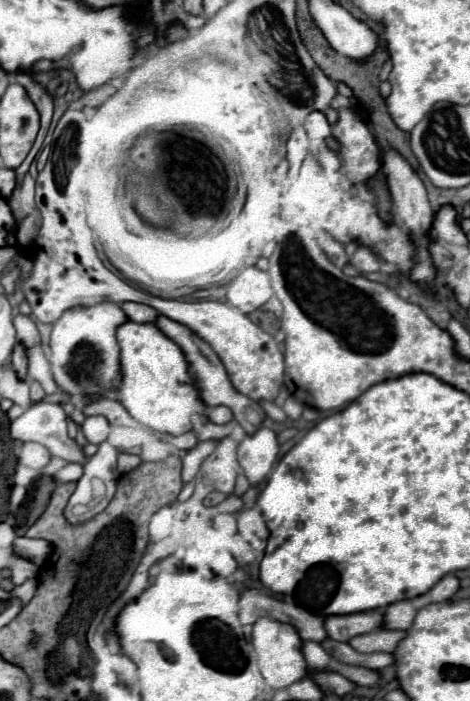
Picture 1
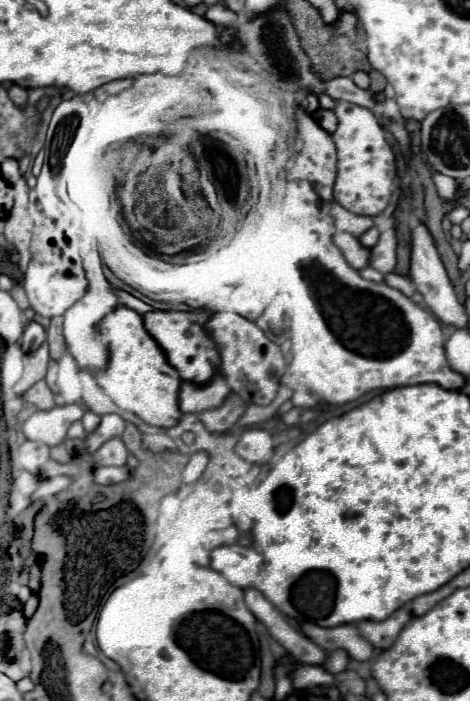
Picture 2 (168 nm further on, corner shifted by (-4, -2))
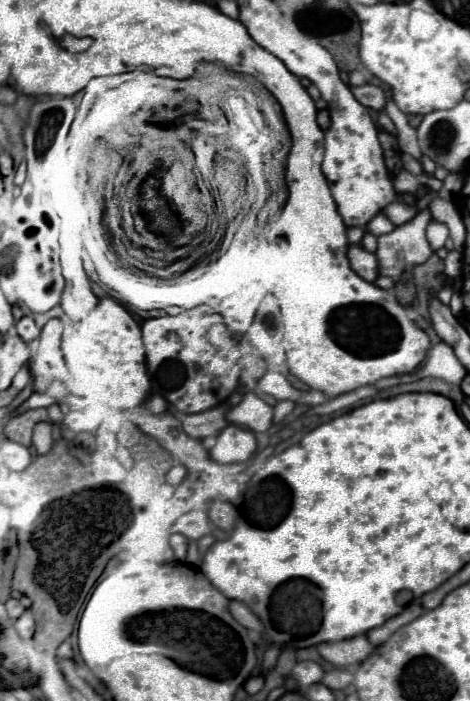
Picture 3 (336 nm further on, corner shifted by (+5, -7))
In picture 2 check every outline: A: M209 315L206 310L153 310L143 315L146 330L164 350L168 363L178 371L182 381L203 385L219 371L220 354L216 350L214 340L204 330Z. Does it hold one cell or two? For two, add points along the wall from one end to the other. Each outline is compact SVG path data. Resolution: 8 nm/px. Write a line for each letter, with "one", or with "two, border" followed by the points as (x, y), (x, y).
A: one

